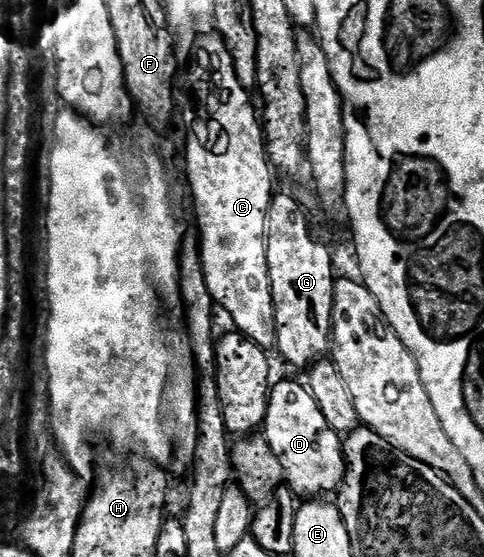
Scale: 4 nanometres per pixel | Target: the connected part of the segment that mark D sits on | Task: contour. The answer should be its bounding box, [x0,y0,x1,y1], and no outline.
[262,380,345,497]

